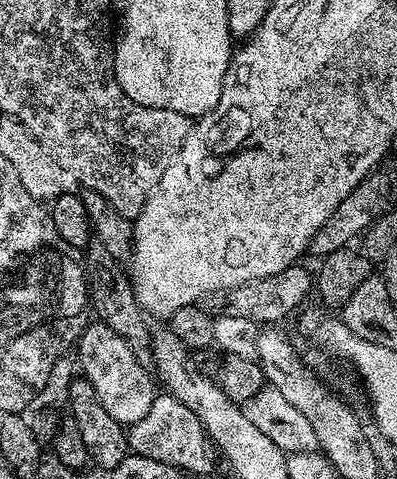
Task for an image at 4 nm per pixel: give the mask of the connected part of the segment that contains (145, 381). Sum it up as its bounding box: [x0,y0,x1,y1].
[79,320,158,428]

